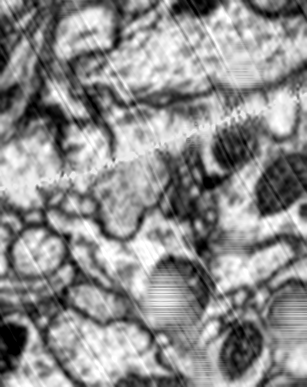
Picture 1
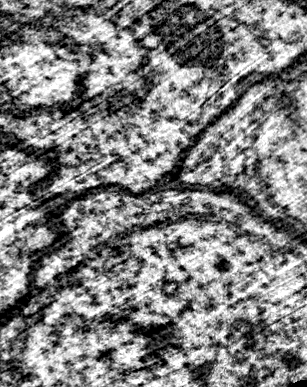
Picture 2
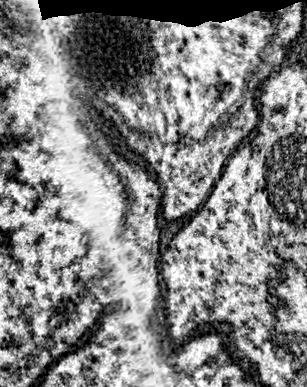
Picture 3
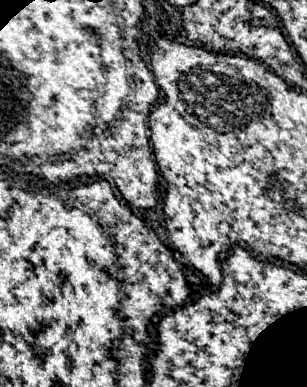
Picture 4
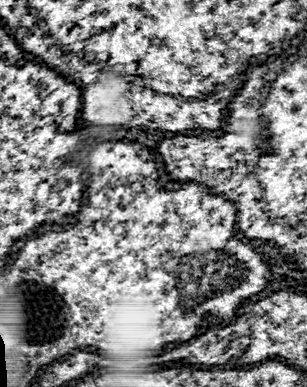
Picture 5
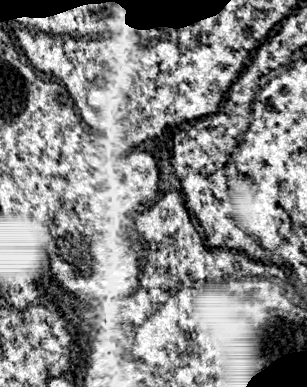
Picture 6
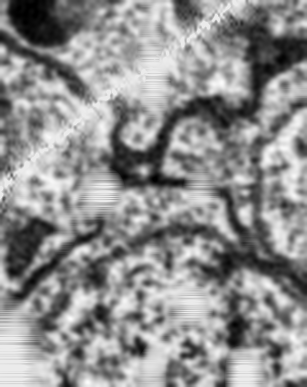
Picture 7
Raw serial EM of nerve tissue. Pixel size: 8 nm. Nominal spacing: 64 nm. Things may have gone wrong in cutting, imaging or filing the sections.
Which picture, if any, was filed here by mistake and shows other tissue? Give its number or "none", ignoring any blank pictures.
1

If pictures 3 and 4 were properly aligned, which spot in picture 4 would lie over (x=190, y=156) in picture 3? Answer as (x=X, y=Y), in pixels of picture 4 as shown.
(x=111, y=132)

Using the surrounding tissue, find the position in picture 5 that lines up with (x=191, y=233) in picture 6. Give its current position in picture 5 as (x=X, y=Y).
(x=199, y=139)

